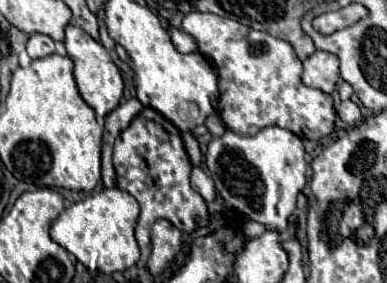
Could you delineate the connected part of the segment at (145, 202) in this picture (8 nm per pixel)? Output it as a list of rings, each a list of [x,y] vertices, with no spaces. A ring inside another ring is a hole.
[[[146,107],[138,117],[116,137],[114,169],[120,189],[130,191],[140,203],[140,219],[136,227],[136,241],[142,251],[138,267],[146,267],[150,255],[150,227],[156,219],[168,219],[176,229],[190,233],[208,221],[206,201],[190,187],[192,163],[184,151],[184,143],[176,125],[164,119],[158,111]]]

